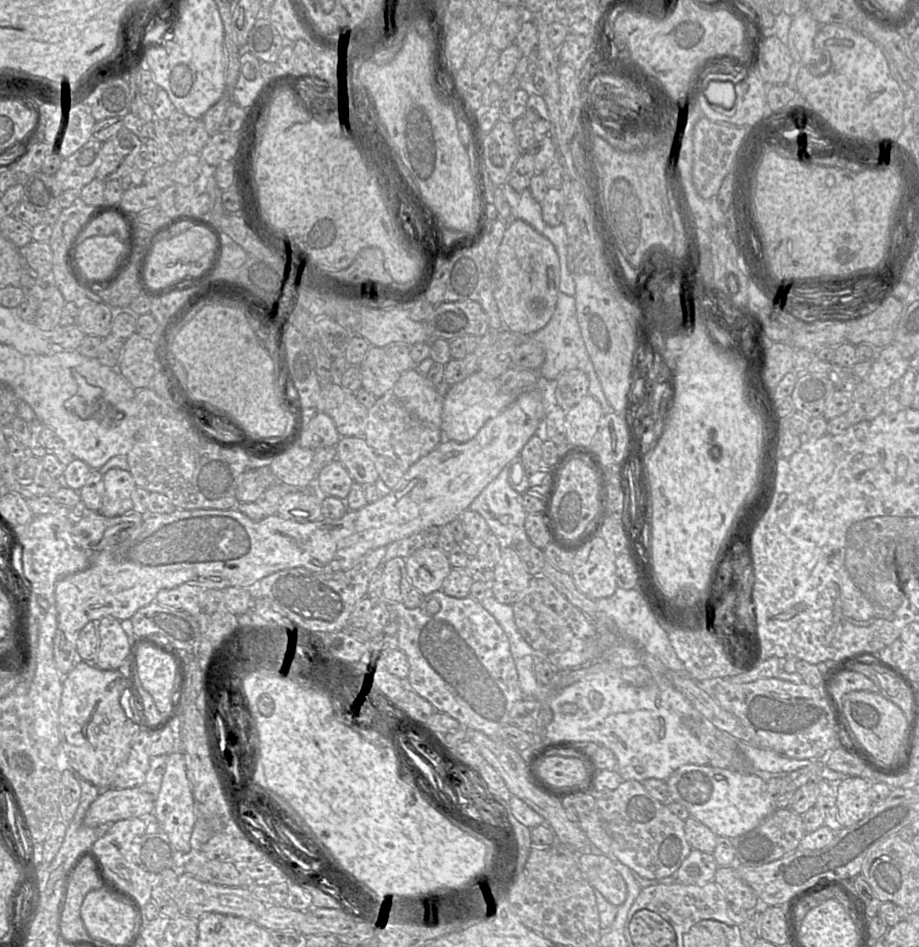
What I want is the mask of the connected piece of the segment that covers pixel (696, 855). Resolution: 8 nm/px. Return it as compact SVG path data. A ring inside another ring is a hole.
M692 849L672 876L682 884L703 885L714 880L717 869L712 854Z

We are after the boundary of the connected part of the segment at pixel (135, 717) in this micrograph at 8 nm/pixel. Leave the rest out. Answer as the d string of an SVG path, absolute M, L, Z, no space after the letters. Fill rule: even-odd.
M81 661L63 679L59 707L59 736L70 768L99 789L109 789L117 769L128 758L133 740L140 730L146 732L145 722L140 717L140 696L131 682L119 670L101 670L93 663Z

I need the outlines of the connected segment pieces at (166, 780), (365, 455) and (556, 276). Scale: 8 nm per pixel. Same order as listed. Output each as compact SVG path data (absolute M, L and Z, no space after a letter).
M181 752L168 755L161 788L156 796L152 814L161 824L173 847L183 853L190 852L191 836L195 825L194 800L186 774L186 766Z
M342 437L335 446L336 459L346 468L354 483L366 486L379 479L376 456L364 437Z
M520 219L508 224L497 255L497 287L494 298L503 329L531 334L547 325L559 295L561 264L553 243Z

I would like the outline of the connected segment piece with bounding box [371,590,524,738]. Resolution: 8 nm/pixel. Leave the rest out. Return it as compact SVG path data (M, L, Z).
M441 590L426 595L420 607L414 609L406 608L402 602L371 599L383 604L390 620L397 624L398 649L406 655L410 667L407 682L419 696L438 712L456 719L466 729L480 731L491 738L498 738L497 732L501 727L513 725L509 722L511 707L523 699L524 694L519 685L509 639L480 601L469 596L451 597Z

